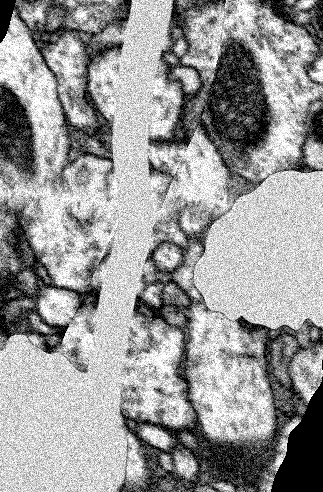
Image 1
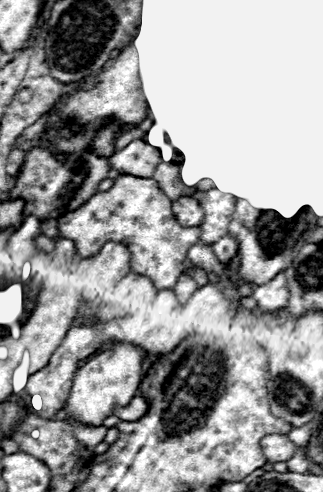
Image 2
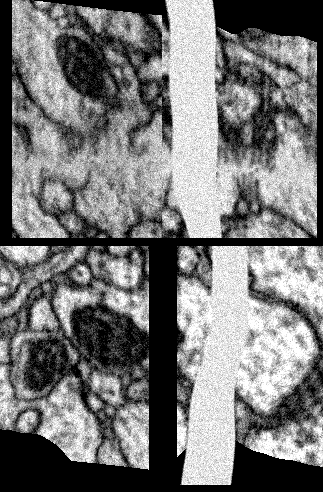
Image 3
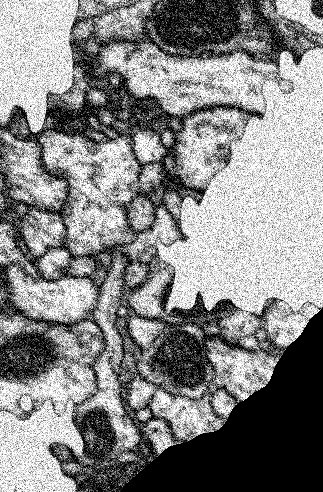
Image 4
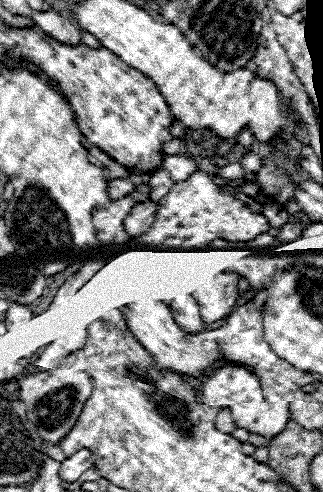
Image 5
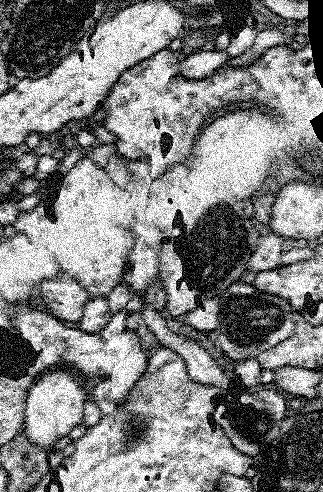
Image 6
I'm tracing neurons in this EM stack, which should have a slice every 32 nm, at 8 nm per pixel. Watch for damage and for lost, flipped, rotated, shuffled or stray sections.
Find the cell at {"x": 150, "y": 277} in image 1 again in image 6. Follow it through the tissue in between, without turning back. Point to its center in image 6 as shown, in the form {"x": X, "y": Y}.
{"x": 117, "y": 170}

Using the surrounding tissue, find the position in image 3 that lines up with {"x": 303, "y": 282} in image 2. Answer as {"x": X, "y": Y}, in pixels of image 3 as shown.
{"x": 44, "y": 347}

